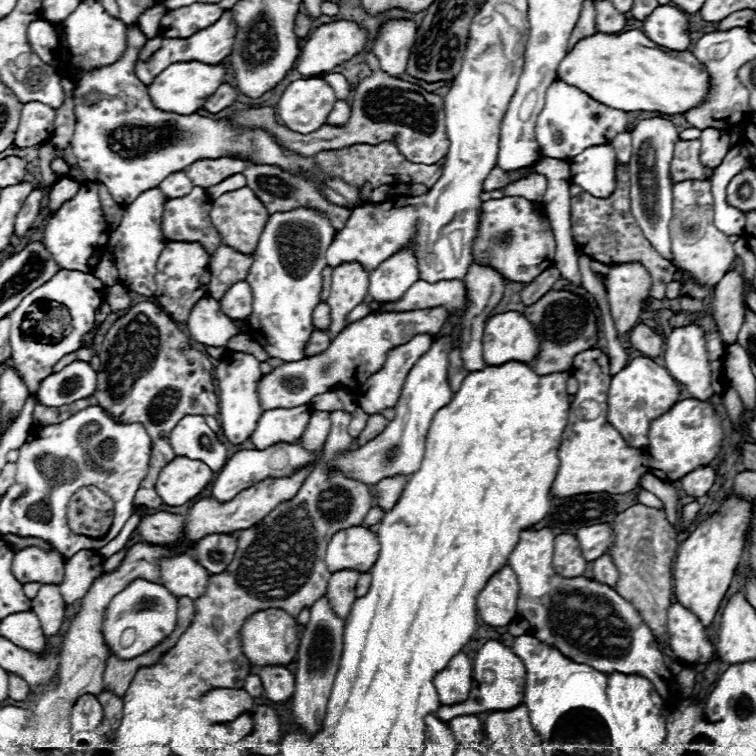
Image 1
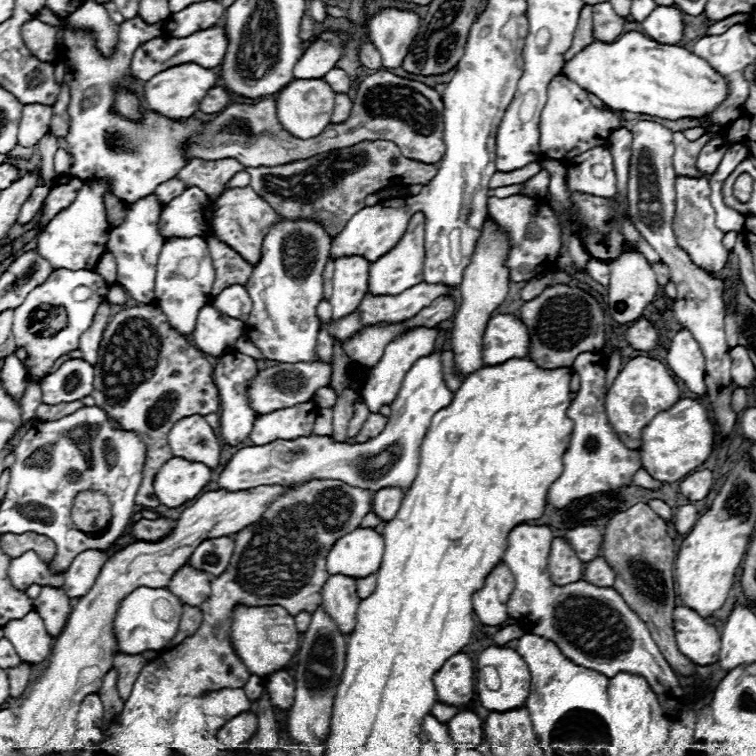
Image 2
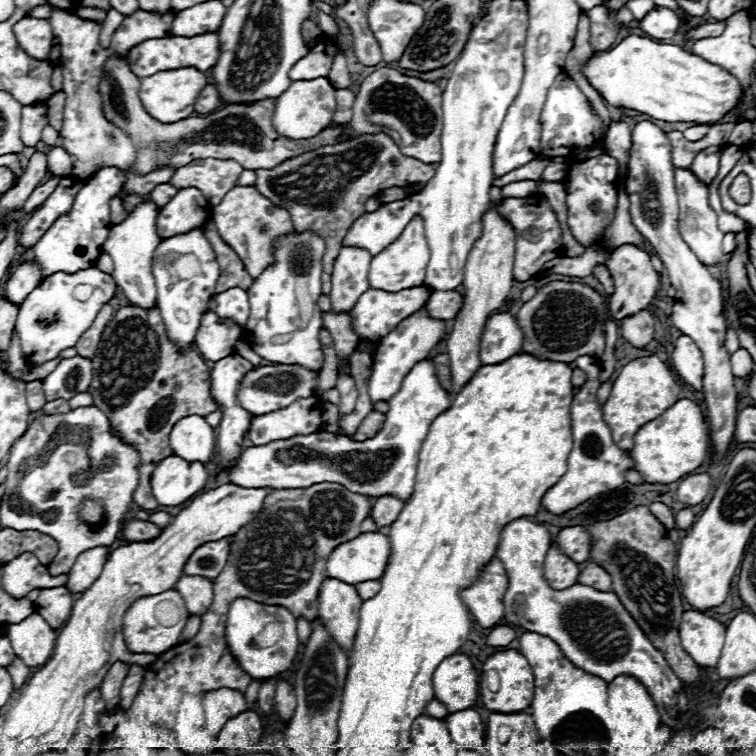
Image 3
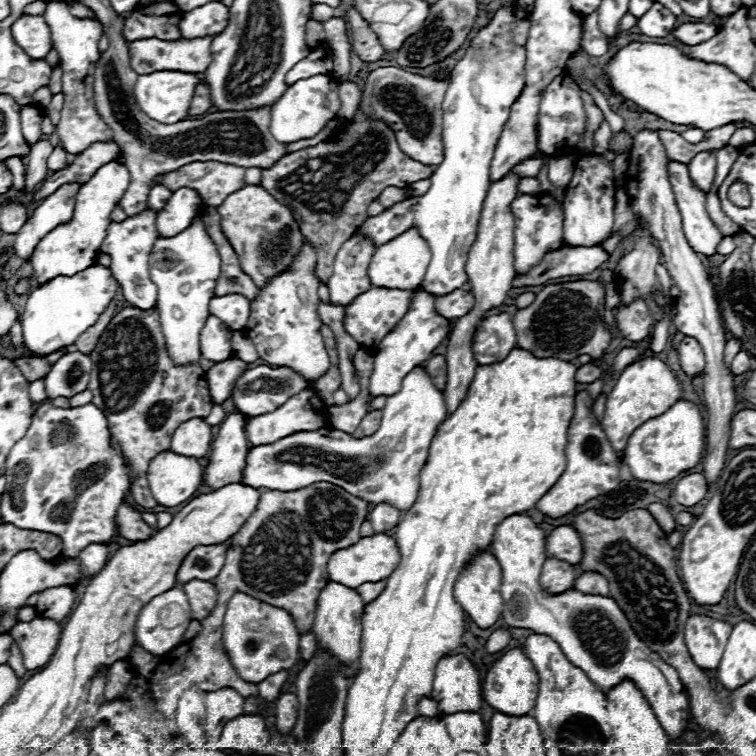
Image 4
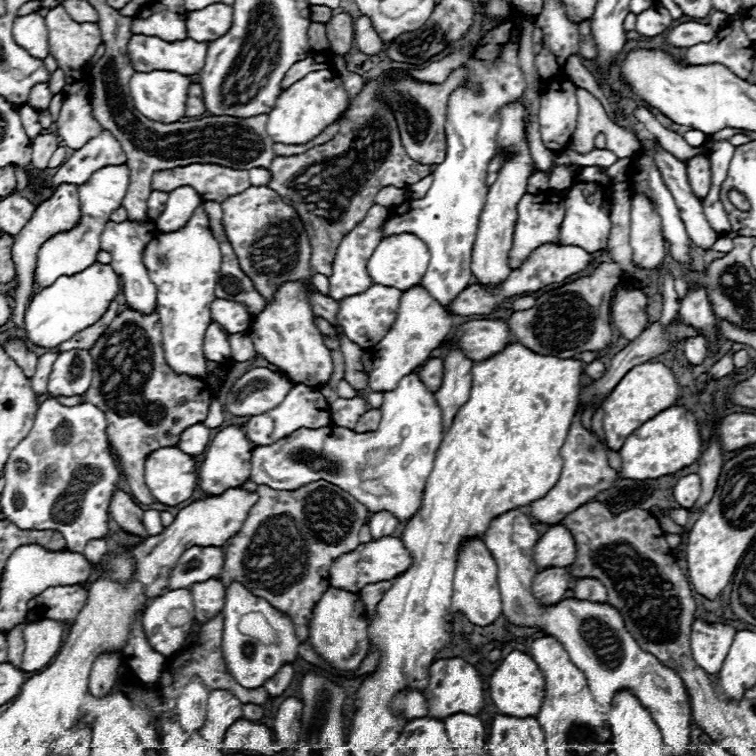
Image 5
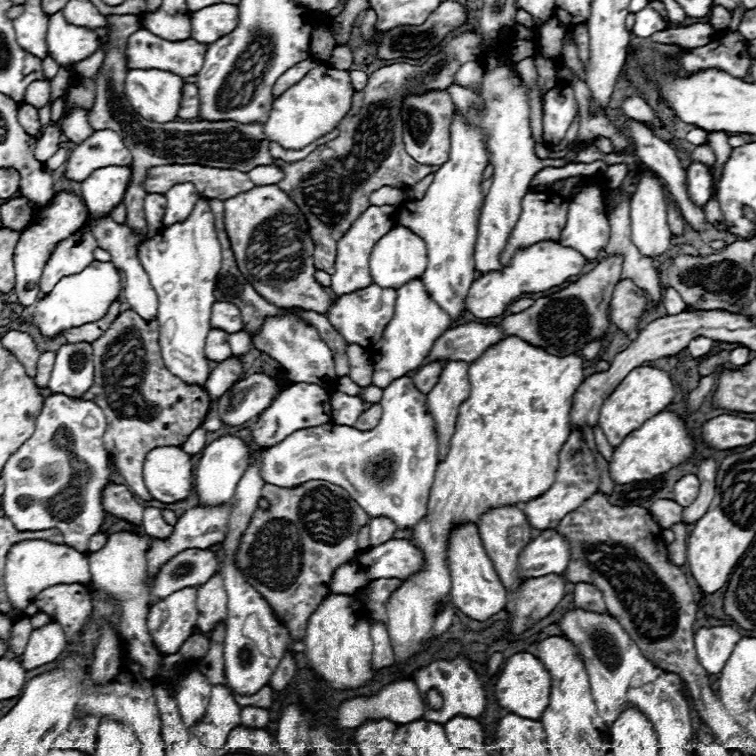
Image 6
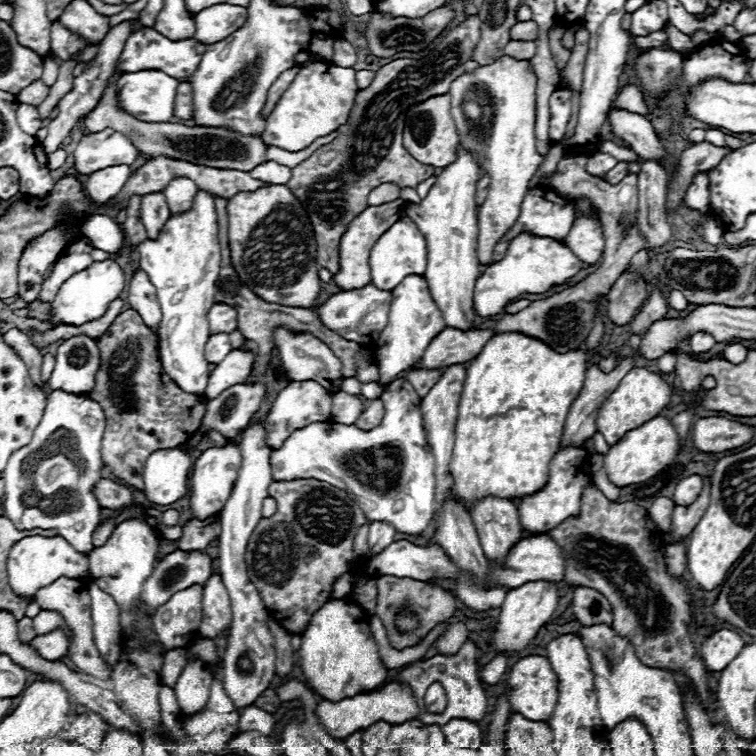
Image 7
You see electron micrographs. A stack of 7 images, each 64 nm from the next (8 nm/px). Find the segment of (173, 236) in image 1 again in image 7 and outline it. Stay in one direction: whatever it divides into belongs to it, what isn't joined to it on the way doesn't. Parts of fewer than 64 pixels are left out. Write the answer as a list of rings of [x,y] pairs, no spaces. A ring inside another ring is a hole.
[[[174,178],[170,184],[164,188],[164,196],[170,204],[170,214],[174,212],[186,212],[194,200],[196,184],[190,178]]]

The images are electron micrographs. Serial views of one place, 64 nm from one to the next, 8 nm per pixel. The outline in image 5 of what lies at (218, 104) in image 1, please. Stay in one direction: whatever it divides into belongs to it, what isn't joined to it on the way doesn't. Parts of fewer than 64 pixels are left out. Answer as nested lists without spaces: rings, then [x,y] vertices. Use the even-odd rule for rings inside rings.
[[[192,84],[188,88],[188,98],[186,98],[186,110],[184,116],[192,118],[192,116],[200,116],[204,114],[204,100],[202,100],[202,88],[200,84]]]

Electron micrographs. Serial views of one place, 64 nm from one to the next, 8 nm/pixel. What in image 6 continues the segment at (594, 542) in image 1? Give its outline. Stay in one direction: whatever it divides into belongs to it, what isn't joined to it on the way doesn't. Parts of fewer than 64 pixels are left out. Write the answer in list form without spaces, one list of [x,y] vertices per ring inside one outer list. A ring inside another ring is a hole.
[[[554,530],[540,532],[518,556],[520,578],[538,578],[546,574],[564,574],[570,560],[570,548]]]

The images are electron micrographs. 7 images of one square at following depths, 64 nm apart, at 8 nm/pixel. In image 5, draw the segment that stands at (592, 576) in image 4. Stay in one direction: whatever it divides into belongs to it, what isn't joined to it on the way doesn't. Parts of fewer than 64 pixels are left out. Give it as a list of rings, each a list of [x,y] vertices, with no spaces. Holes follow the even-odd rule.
[[[576,580],[574,596],[578,600],[590,600],[590,602],[606,602],[606,588],[598,580]]]

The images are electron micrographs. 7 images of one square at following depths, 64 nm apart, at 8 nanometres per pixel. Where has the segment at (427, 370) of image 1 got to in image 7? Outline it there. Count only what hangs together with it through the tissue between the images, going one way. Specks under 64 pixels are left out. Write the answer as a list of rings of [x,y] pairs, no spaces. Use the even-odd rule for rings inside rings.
[[[398,378],[386,386],[380,400],[386,408],[384,422],[370,432],[338,422],[314,422],[292,432],[286,444],[272,452],[272,476],[276,482],[294,478],[314,478],[328,482],[346,490],[370,522],[388,522],[398,532],[418,536],[424,532],[434,514],[434,456],[426,444],[426,432],[422,426],[422,398],[414,392],[406,378]]]

